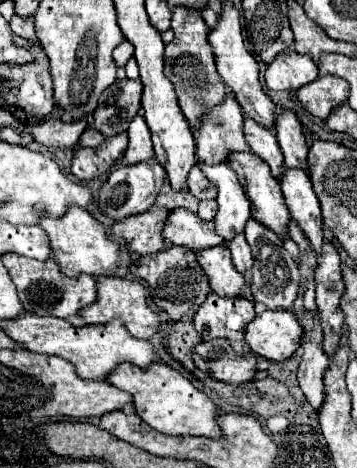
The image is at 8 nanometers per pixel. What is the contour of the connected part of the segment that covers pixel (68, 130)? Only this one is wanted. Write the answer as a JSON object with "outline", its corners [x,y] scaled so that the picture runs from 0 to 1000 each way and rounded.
{"outline":[[[132,252],[126,261],[109,261],[92,274],[70,274],[76,282],[92,286],[92,295],[109,308],[126,312],[148,312],[148,316],[210,316],[216,299],[227,295],[227,282],[244,274],[238,256],[216,256],[216,261],[171,261],[171,256],[148,256]]]}

